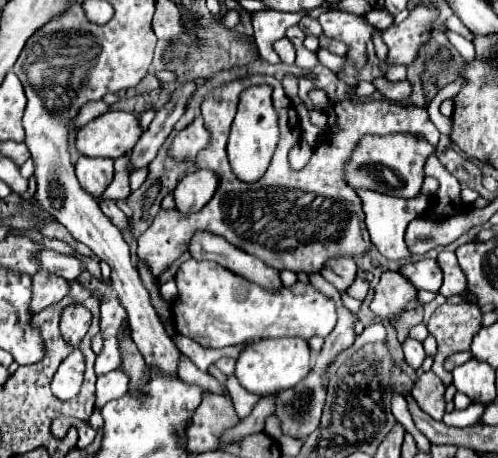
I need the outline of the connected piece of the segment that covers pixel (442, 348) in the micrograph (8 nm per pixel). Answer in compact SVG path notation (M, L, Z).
M445 303L435 309L427 329L437 339L437 353L431 371L443 381L445 387L449 387L451 373L443 369L443 361L453 353L469 349L473 335L481 329L481 309L475 303Z

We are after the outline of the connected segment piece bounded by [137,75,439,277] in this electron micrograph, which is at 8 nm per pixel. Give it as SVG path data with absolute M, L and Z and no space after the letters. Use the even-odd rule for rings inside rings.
M251 75L251 77L243 77L239 81L233 81L233 83L223 84L208 93L207 99L201 105L201 113L203 113L205 127L207 127L207 131L211 135L211 143L201 153L197 153L197 167L199 169L215 171L217 177L219 177L219 187L217 187L213 199L197 213L185 215L177 208L173 209L173 211L163 211L161 209L159 215L153 219L151 227L137 239L137 243L139 243L137 255L147 261L147 265L151 267L153 277L157 277L161 271L165 271L175 259L179 259L189 249L189 243L191 243L195 231L207 231L207 233L221 235L231 245L235 245L235 247L243 249L245 253L261 259L265 265L269 265L269 267L273 267L277 271L287 269L287 271L293 271L293 273L301 273L303 271L303 273L311 275L311 273L321 273L323 267L331 259L339 259L339 257L357 259L357 257L367 255L369 249L371 249L371 241L367 237L361 237L361 225L359 223L363 221L363 217L359 217L359 211L347 211L349 203L345 199L344 168L345 161L349 159L349 153L357 145L359 137L363 137L365 133L373 133L373 135L387 135L387 133L397 133L397 131L423 133L425 139L431 141L433 147L437 147L439 131L431 123L426 108L414 105L402 106L386 99L365 101L365 103L353 103L353 101L345 99L345 101L335 104L334 110L337 115L338 131L331 131L331 129L325 131L324 139L319 141L319 145L315 147L309 163L301 171L295 171L295 169L288 167L287 153L301 137L299 117L297 117L297 111L295 111L291 99L285 95L281 83L275 77ZM253 85L269 85L269 87L273 87L273 109L279 115L280 139L275 153L273 153L269 171L259 181L255 181L255 183L243 183L243 181L239 181L231 173L226 148L231 128L229 123L232 124L233 117L235 117L235 111L237 111L239 99L241 99L241 91L245 91L247 87L253 87Z

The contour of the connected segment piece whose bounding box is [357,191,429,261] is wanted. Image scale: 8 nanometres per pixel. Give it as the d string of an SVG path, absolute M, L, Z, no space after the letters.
M357 191L357 195L363 201L367 231L371 235L371 241L377 247L377 251L381 255L385 255L389 261L403 261L403 259L411 257L411 253L407 249L407 243L405 243L405 229L413 219L421 217L427 211L429 197L427 195L417 195L417 197L411 197L411 199L399 199L399 197L373 193L373 191Z

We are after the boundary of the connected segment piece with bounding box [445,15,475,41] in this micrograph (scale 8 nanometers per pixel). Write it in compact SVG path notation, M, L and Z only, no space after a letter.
M453 15L453 17L449 17L449 19L445 21L445 25L447 25L451 31L455 31L455 33L463 35L463 37L465 37L465 39L469 39L469 41L473 41L473 39L475 39L475 37L473 37L475 33L473 33L473 31L469 31L469 29L463 25L463 21L461 21L459 17L455 17L455 15Z

